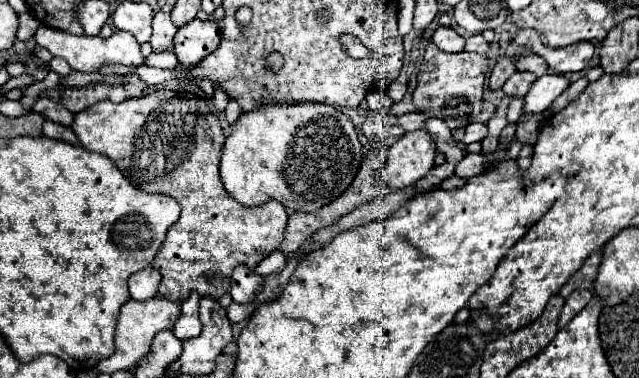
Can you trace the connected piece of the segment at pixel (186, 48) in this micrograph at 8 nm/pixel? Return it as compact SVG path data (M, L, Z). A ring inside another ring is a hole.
M191 19L175 35L175 55L183 67L201 63L221 41L221 27L215 21Z

